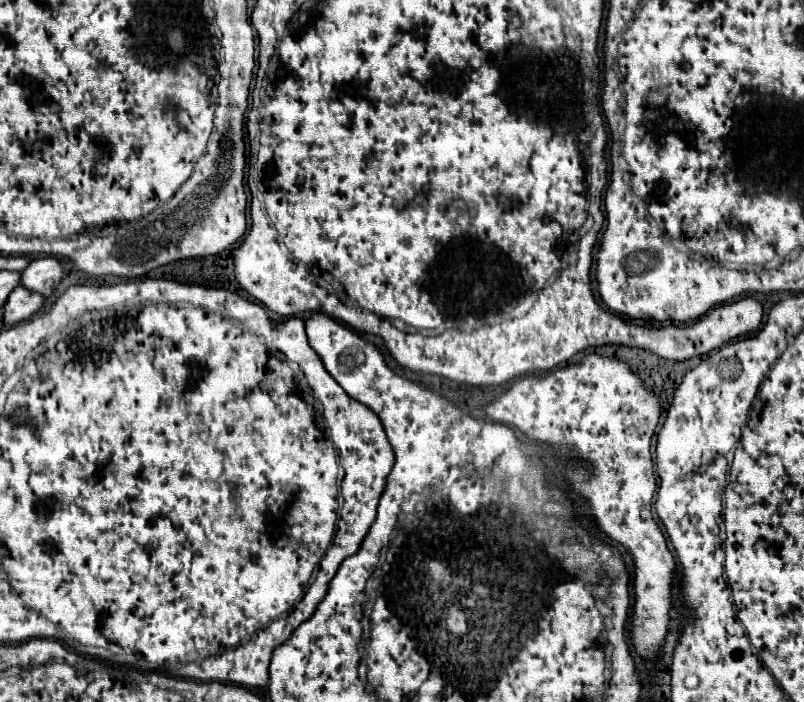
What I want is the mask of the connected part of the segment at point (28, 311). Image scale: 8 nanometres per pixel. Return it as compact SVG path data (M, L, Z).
M16 287L4 305L4 323L14 325L38 313L46 303L44 295L36 295L36 291L24 291L24 287Z

